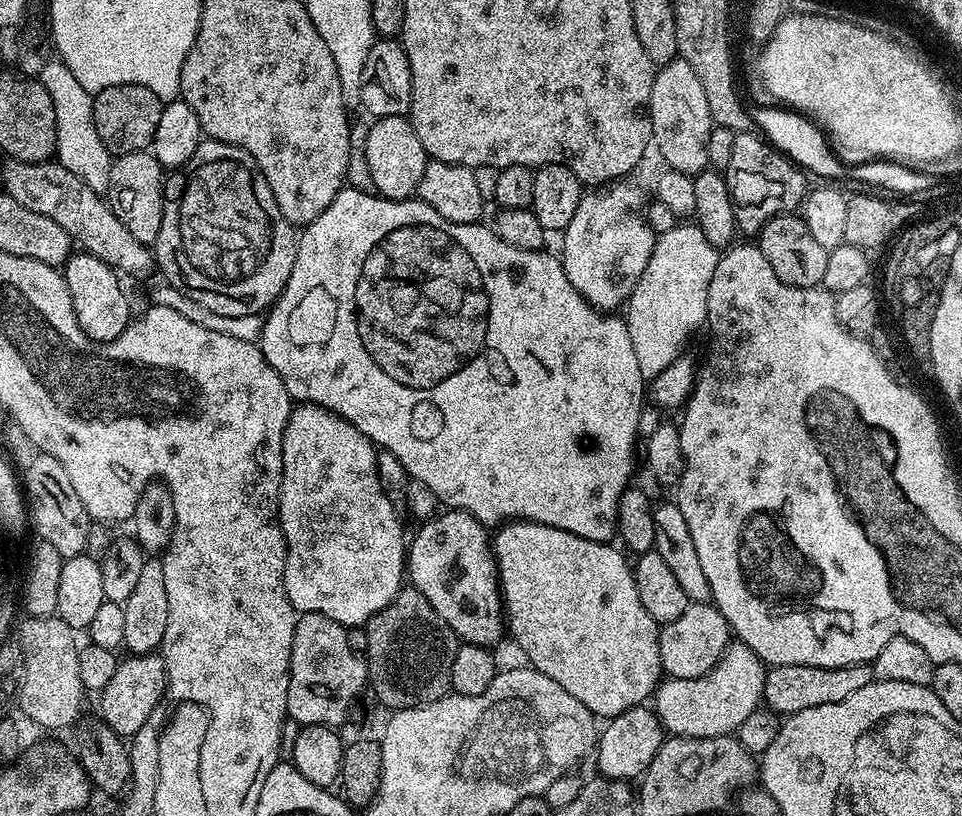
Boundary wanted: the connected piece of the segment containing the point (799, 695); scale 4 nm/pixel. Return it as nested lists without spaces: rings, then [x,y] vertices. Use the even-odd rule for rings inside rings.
[[[855,664],[841,668],[772,666],[764,674],[762,700],[768,711],[787,718],[798,710],[806,710],[810,706],[826,706],[830,702],[842,702],[842,698],[850,698],[850,694],[862,690],[862,686],[871,684],[873,679],[871,664]]]

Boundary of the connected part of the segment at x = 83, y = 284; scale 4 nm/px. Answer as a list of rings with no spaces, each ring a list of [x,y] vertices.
[[[80,250],[68,257],[62,271],[70,290],[78,326],[82,326],[84,333],[99,344],[109,344],[111,340],[118,338],[130,323],[130,315],[128,316],[128,296],[120,285],[121,277],[117,269]]]

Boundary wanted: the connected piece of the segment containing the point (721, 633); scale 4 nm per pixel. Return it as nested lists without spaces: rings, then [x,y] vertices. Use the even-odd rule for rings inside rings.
[[[689,603],[686,610],[682,610],[679,618],[674,618],[674,622],[663,625],[660,630],[660,667],[673,680],[685,680],[686,678],[698,678],[705,676],[711,668],[724,657],[724,651],[728,649],[730,643],[730,629],[726,618],[716,609],[715,604]]]

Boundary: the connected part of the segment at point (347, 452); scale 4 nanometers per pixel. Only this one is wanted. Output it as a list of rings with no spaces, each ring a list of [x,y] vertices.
[[[297,403],[293,407],[286,430],[282,438],[282,478],[280,479],[280,529],[284,535],[284,589],[288,600],[297,613],[313,612],[314,614],[326,614],[326,618],[334,618],[334,622],[343,624],[349,630],[359,629],[367,625],[371,616],[378,614],[382,606],[391,602],[406,580],[406,536],[404,540],[404,528],[400,525],[401,513],[394,510],[390,498],[382,490],[382,482],[378,482],[378,470],[376,469],[377,447],[372,441],[366,439],[362,430],[358,430],[350,422],[346,422],[336,412],[320,408],[317,404]]]

